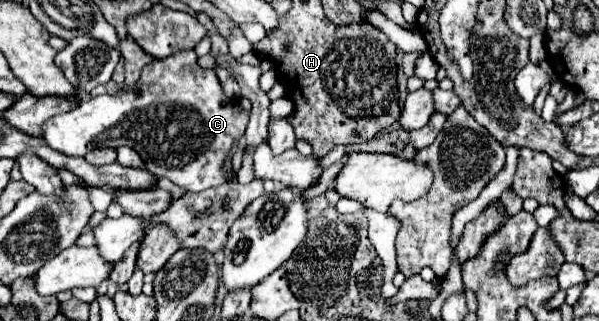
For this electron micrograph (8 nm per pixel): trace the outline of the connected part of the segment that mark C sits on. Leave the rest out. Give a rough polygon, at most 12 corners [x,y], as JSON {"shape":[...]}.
{"shape":[[184,49],[140,93],[42,125],[68,157],[128,145],[186,191],[228,181],[248,113]]}

